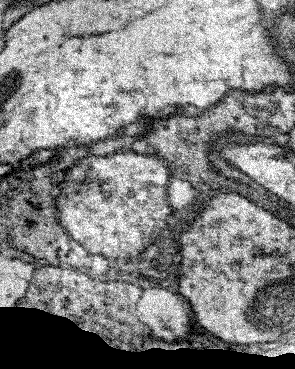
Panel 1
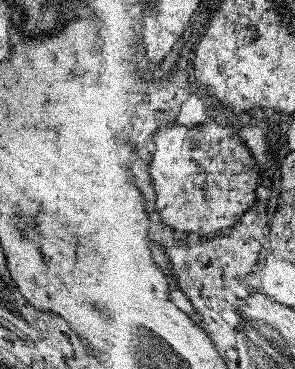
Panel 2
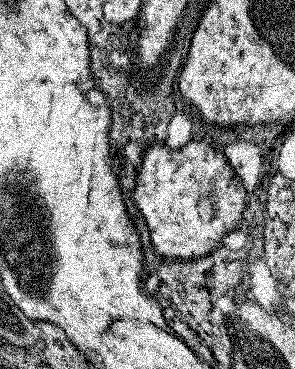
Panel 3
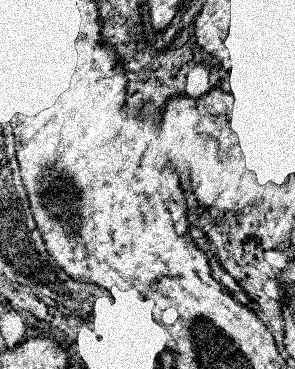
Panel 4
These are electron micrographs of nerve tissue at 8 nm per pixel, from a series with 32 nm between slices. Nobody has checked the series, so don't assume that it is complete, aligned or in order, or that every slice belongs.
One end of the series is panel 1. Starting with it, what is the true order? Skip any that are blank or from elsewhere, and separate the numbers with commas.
1, 2, 4, 3

